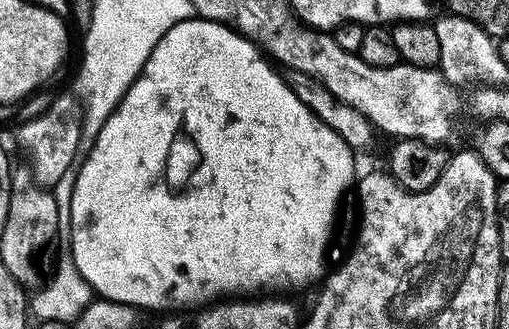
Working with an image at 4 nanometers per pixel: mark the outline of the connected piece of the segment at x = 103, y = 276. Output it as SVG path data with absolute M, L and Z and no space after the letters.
M192 16L187 18L181 24L173 24L173 28L169 28L169 32L165 32L165 36L161 36L161 40L157 44L157 48L153 48L153 52L149 56L149 60L145 60L143 70L137 76L137 80L133 80L133 84L125 92L125 96L121 100L121 104L117 104L115 113L109 116L109 120L105 120L105 124L101 128L101 132L95 137L95 141L90 143L91 150L82 159L81 165L78 167L77 173L74 175L75 187L73 188L73 196L71 197L71 255L84 281L91 286L92 291L100 299L108 302L120 302L125 306L134 306L147 310L163 310L159 312L171 312L174 306L195 306L198 302L202 304L210 303L212 300L222 299L224 296L243 296L248 292L267 292L270 286L307 286L310 282L318 283L324 277L323 261L327 258L327 245L331 242L331 233L335 230L335 217L339 214L339 201L343 198L343 193L347 189L352 189L353 183L356 181L355 174L355 158L356 155L349 148L349 144L345 144L345 140L341 140L341 136L337 136L337 132L333 132L333 128L329 128L321 119L304 104L299 97L295 95L291 89L290 81L286 77L282 78L278 74L280 71L274 65L270 66L265 59L259 55L260 47L246 34L240 34L238 30L223 25L222 22L211 22L207 18Z

